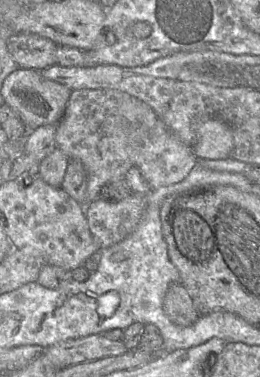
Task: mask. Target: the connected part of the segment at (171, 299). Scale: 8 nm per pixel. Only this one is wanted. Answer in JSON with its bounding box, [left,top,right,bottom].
[163,281,199,327]

